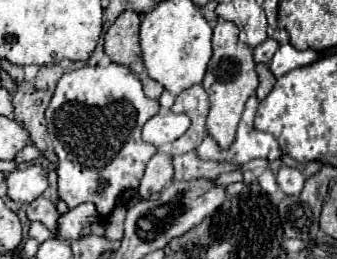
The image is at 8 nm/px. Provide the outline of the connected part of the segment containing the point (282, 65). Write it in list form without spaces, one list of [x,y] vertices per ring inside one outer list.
[[[286,43],[286,45],[280,45],[280,49],[274,53],[274,57],[270,61],[270,71],[278,79],[296,67],[304,67],[304,65],[314,63],[316,59],[318,59],[316,51],[308,51],[308,49],[300,51],[294,45]]]

